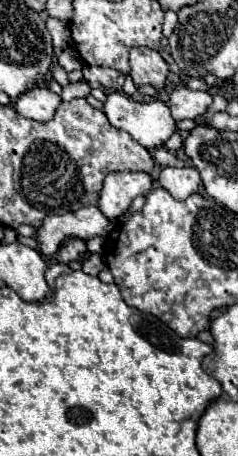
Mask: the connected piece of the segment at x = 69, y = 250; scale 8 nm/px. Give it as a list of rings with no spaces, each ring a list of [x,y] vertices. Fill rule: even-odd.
[[[69,239],[59,249],[59,261],[61,263],[77,261],[77,259],[81,259],[85,255],[87,255],[87,243],[83,239]]]

